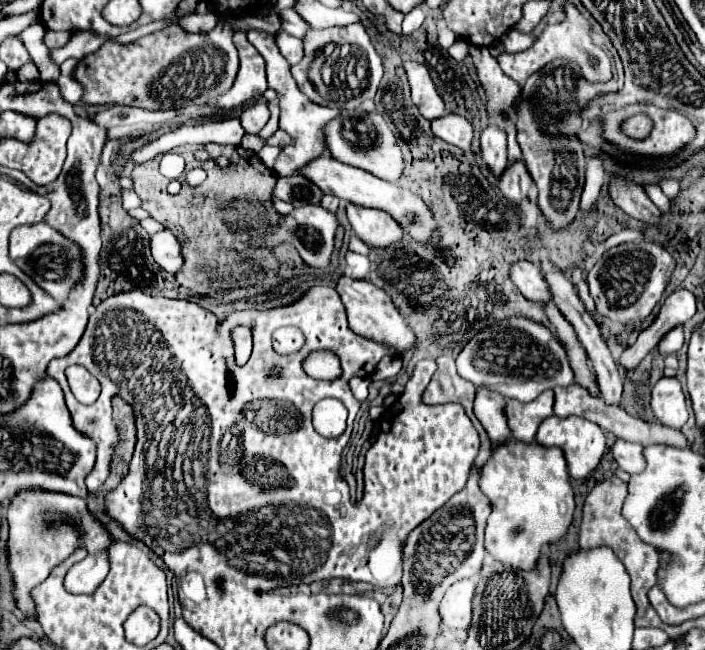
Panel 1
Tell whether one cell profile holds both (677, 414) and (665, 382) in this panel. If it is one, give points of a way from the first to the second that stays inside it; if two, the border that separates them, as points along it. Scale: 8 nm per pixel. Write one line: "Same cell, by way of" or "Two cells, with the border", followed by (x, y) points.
Same cell, by way of (676, 393)

